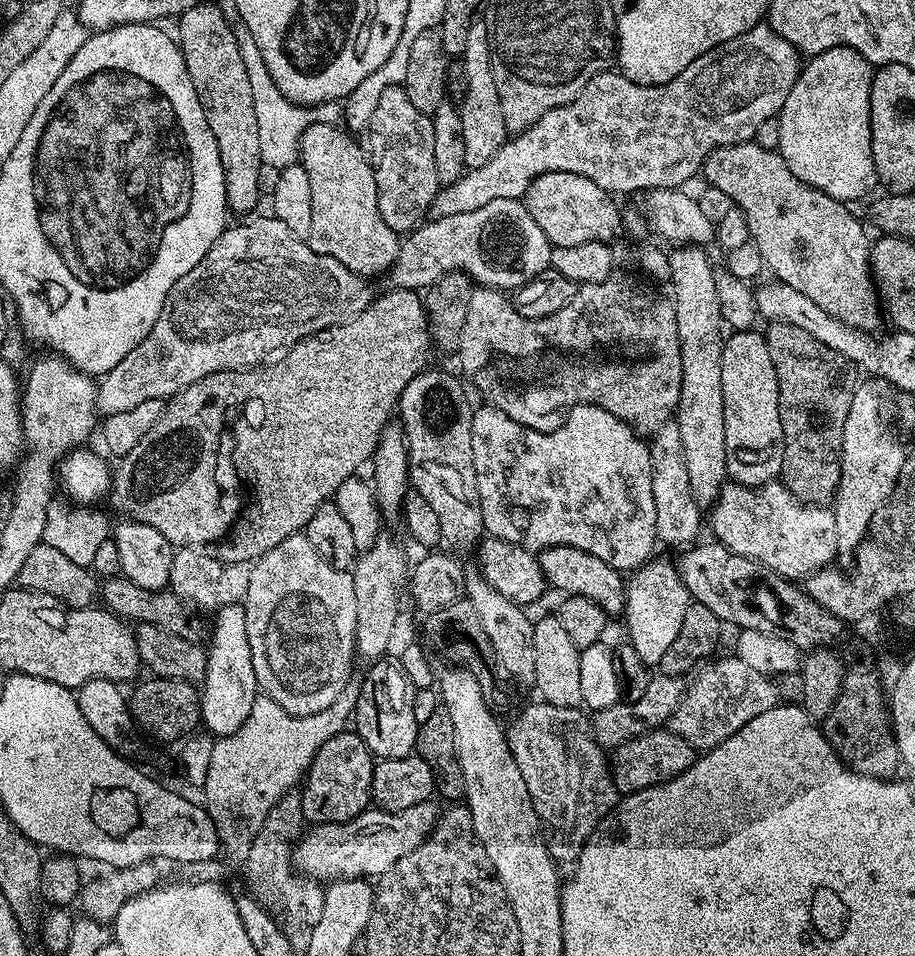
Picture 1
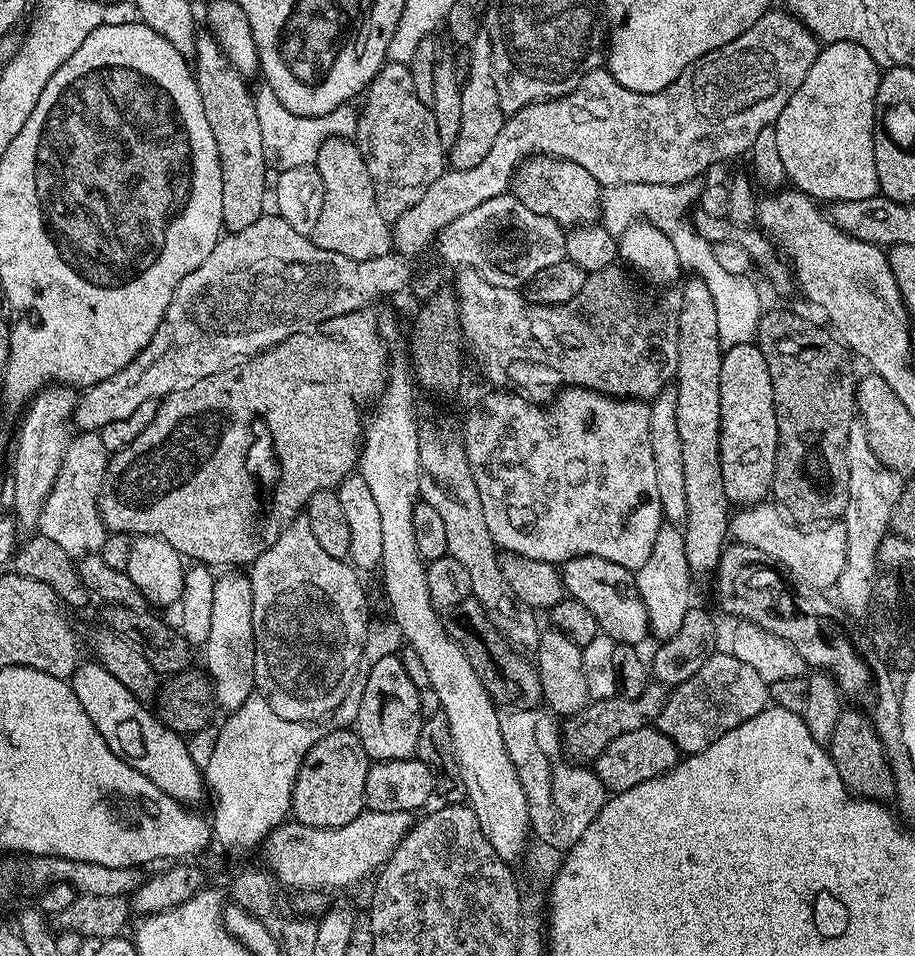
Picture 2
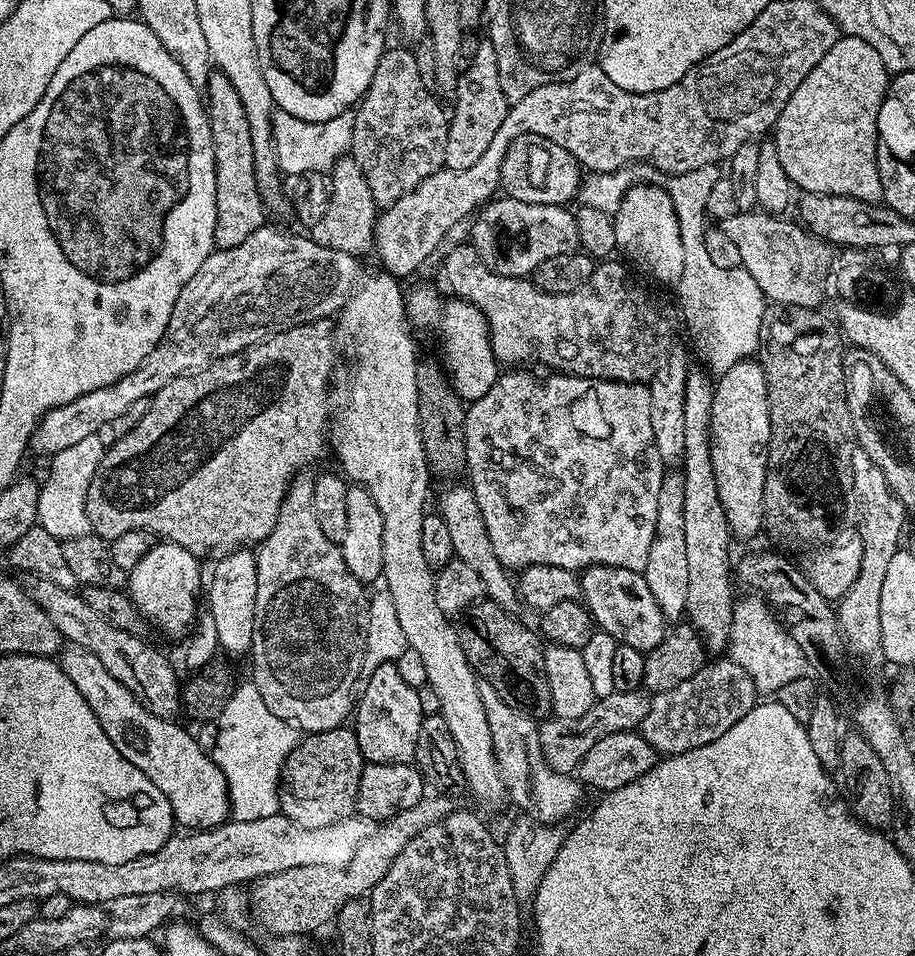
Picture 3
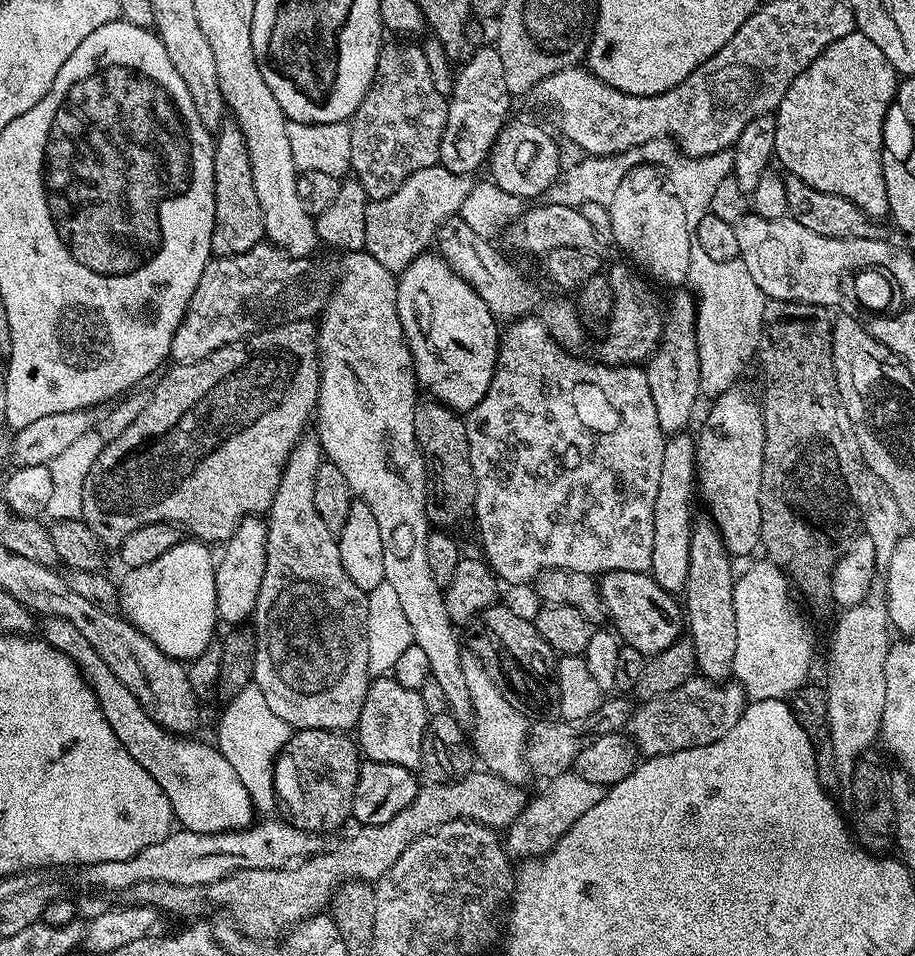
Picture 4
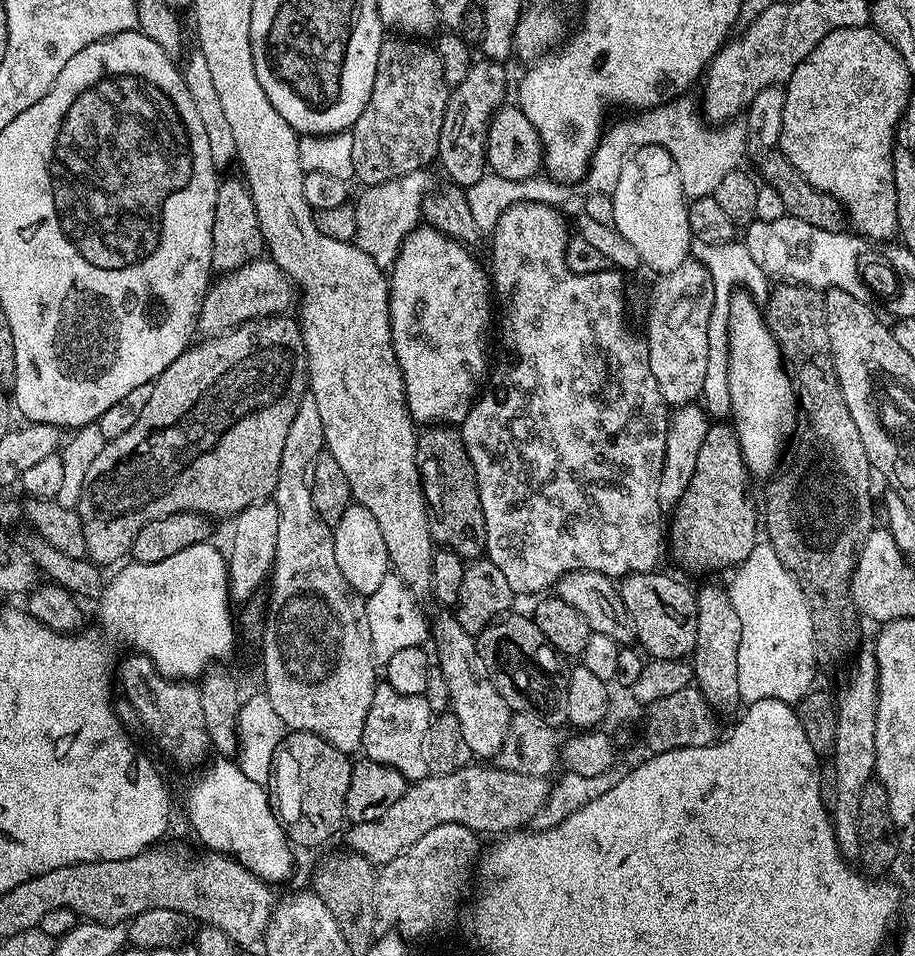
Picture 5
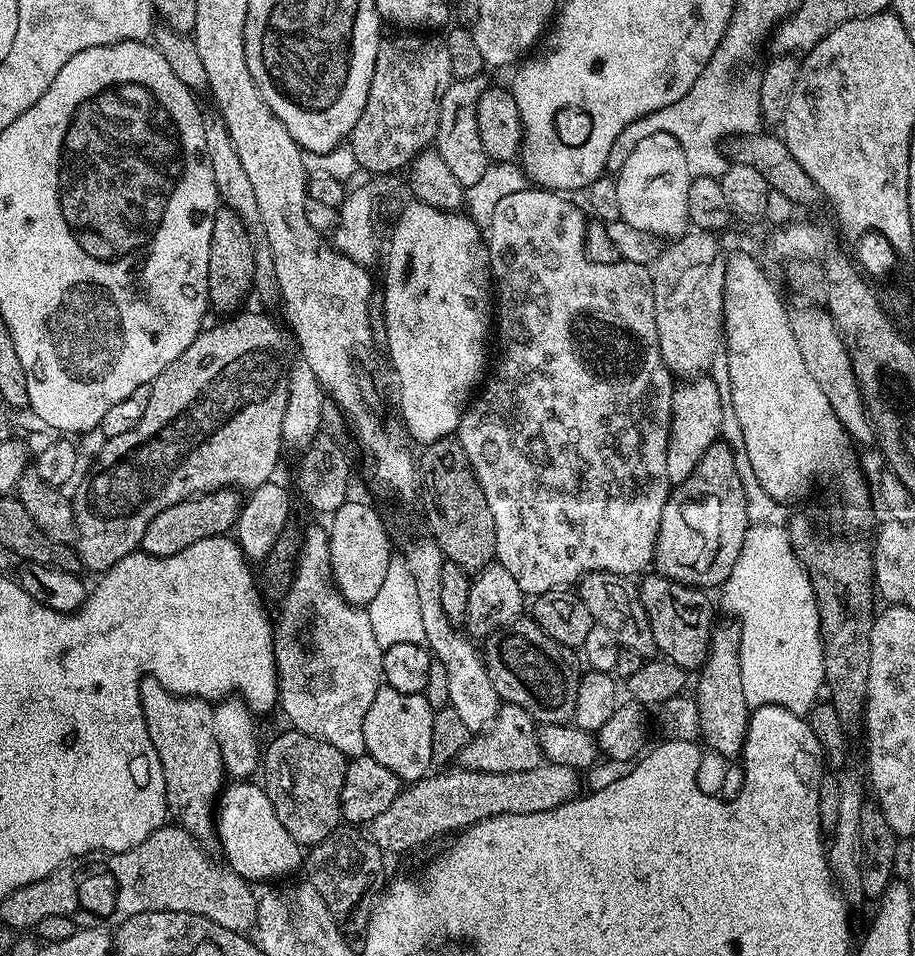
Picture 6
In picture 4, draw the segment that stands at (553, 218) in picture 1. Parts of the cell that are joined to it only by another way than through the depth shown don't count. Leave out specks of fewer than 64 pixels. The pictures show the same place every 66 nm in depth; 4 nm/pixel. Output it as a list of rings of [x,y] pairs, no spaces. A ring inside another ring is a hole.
[[[509,119],[498,134],[492,152],[488,156],[487,171],[492,171],[490,180],[507,193],[530,198],[543,197],[553,183],[560,179],[560,148],[544,128],[528,120]]]

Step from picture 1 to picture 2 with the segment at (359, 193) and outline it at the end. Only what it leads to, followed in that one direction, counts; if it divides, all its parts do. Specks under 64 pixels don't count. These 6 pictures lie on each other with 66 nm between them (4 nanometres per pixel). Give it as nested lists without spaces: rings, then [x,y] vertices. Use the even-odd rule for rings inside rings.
[[[330,138],[322,142],[314,167],[322,178],[324,201],[322,214],[318,218],[318,226],[314,226],[310,237],[313,242],[322,250],[334,250],[334,254],[346,254],[346,258],[351,260],[369,260],[389,255],[393,251],[392,230],[389,221],[384,220],[382,213],[378,211],[374,182],[370,178],[370,170],[366,170],[366,162],[362,158],[360,147],[352,140]]]

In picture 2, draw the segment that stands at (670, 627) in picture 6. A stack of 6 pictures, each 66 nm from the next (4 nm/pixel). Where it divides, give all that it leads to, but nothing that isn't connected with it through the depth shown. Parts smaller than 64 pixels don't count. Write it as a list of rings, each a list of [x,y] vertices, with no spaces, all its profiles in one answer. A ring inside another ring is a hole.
[[[575,556],[564,561],[560,568],[560,577],[564,583],[565,593],[571,599],[582,602],[582,606],[586,606],[586,610],[590,610],[590,614],[594,614],[601,633],[608,635],[618,644],[634,644],[640,646],[643,645],[642,642],[644,639],[649,639],[650,633],[648,630],[646,606],[638,594],[638,586],[636,585],[633,569],[627,568],[626,566],[618,566],[618,562],[609,562],[607,558]]]

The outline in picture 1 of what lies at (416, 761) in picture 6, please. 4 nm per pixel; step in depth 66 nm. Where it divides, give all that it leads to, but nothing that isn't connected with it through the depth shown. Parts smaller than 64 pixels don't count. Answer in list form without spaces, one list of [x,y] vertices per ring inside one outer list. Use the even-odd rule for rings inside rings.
[[[381,658],[371,665],[368,673],[363,673],[361,696],[358,698],[354,715],[354,730],[366,742],[376,760],[386,758],[406,758],[413,755],[416,746],[416,729],[410,678],[402,670],[399,659]]]

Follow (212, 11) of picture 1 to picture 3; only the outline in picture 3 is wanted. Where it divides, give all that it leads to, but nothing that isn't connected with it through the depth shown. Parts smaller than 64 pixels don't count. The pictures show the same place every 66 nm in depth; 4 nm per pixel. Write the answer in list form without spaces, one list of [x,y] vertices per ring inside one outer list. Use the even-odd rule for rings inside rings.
[[[213,71],[206,89],[206,111],[208,125],[214,146],[214,174],[216,175],[216,221],[214,222],[214,242],[217,249],[239,246],[254,234],[254,230],[265,227],[266,209],[258,190],[258,178],[254,172],[254,142],[250,139],[250,122],[246,122],[246,110],[230,83],[221,72]]]

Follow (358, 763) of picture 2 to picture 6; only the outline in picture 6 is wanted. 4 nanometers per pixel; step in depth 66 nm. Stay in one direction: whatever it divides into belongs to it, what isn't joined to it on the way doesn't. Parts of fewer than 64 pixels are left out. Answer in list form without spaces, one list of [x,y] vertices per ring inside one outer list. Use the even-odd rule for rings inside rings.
[[[287,730],[281,736],[273,738],[262,752],[262,776],[268,779],[266,791],[270,802],[274,802],[274,810],[286,826],[286,834],[294,838],[301,846],[313,846],[326,839],[342,824],[340,799],[342,798],[342,782],[346,782],[346,770],[349,757],[343,756],[330,742],[322,742],[305,732]]]

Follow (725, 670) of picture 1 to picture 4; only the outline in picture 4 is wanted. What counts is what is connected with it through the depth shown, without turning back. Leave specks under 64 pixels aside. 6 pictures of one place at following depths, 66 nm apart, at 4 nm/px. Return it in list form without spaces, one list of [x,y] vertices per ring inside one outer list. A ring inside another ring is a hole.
[[[697,674],[682,682],[678,690],[658,694],[658,698],[643,701],[639,707],[632,713],[630,735],[639,755],[647,758],[718,742],[718,738],[733,728],[734,722],[738,722],[744,713],[746,697],[741,684],[707,680],[705,676]]]

